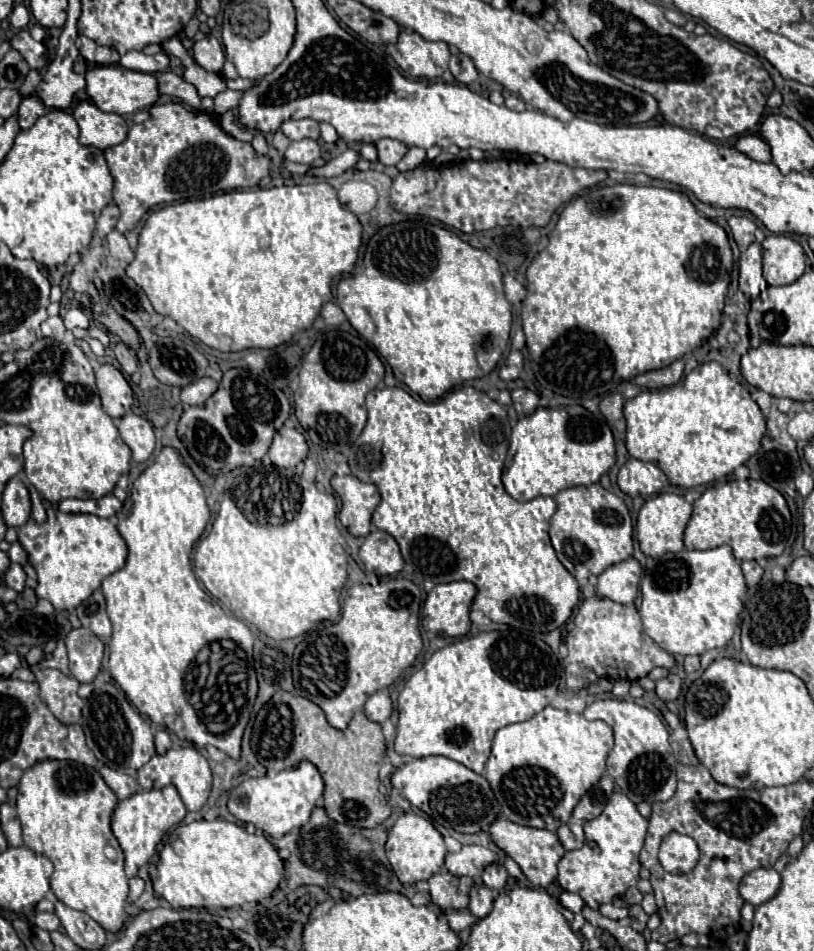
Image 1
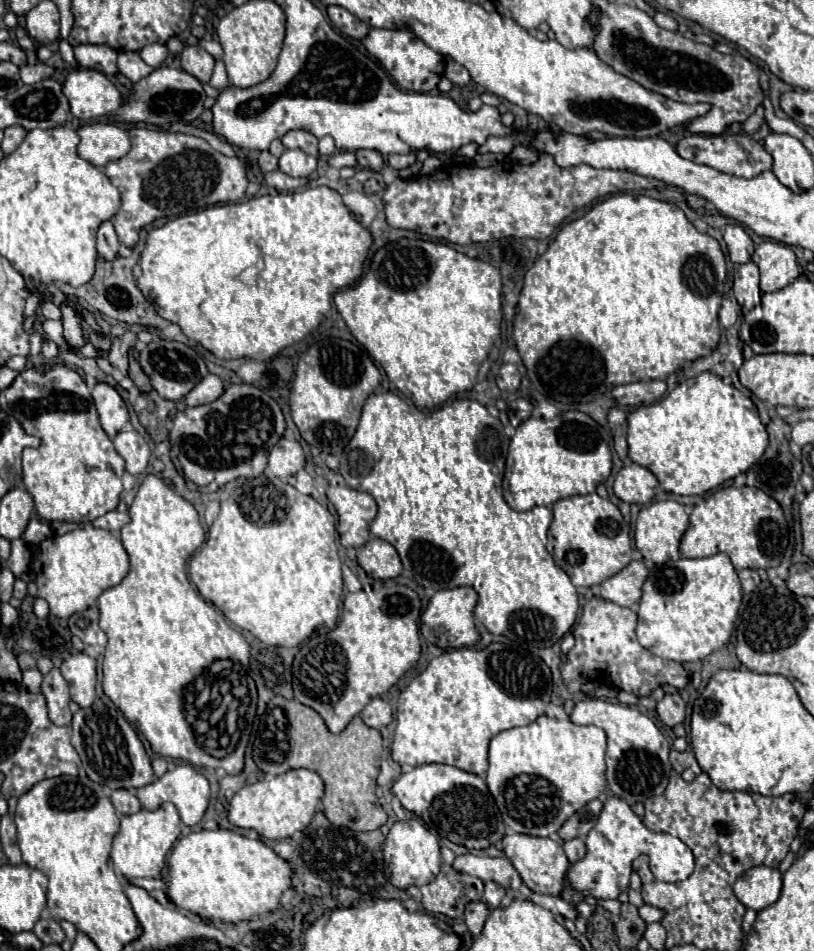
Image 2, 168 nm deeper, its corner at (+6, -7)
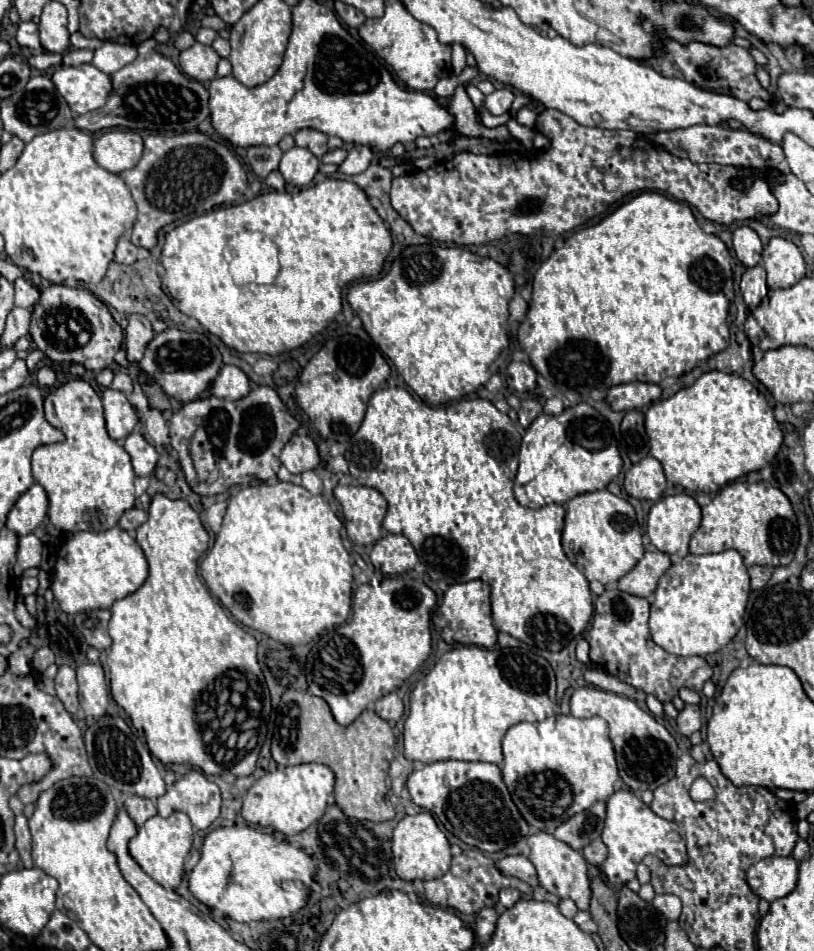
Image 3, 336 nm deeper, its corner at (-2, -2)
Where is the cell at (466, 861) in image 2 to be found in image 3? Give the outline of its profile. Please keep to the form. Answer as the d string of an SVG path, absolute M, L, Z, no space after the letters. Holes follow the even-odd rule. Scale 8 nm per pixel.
M506 856L498 862L498 868L508 876L518 876L526 884L538 888L538 876L534 864L526 856Z

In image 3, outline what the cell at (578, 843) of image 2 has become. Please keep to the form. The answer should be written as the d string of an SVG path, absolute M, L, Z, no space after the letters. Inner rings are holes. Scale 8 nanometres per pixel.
M598 838L598 840L594 840L590 846L586 846L586 848L582 850L582 854L584 854L586 862L590 862L590 864L594 864L594 866L600 866L600 864L604 862L604 858L608 856L608 848L606 848L604 842Z

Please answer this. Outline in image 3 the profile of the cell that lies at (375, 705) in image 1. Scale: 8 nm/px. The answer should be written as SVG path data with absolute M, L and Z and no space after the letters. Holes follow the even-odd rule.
M390 692L390 694L382 696L382 698L374 704L374 712L376 712L380 718L388 720L388 722L398 722L398 720L402 718L402 714L404 714L404 704L402 704L402 700L398 698L396 692Z

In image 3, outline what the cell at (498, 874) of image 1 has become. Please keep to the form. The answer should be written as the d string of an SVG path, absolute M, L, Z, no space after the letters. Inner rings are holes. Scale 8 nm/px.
M504 888L504 890L500 890L500 902L502 902L506 908L512 908L520 898L522 898L522 894L520 894L518 890L514 890L514 888Z

